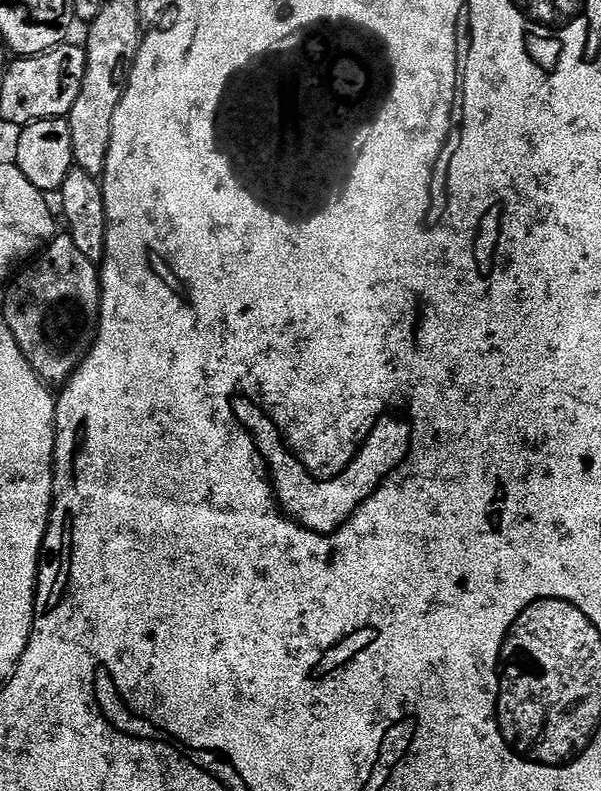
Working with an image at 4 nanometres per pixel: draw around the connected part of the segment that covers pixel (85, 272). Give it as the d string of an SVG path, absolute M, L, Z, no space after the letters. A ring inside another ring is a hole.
M57 234L7 288L2 315L24 358L45 384L67 384L76 373L76 367L88 357L88 351L96 340L96 331L100 328L100 274L97 265L92 264L78 246L74 246L72 236Z

